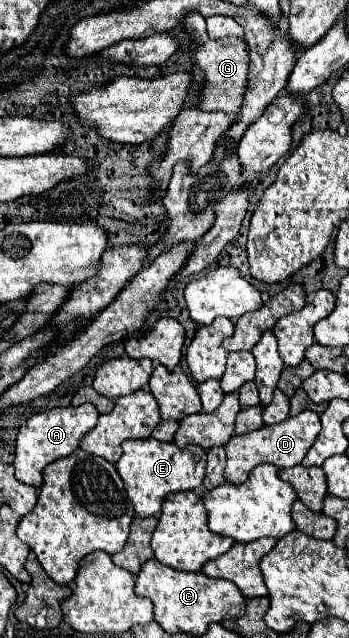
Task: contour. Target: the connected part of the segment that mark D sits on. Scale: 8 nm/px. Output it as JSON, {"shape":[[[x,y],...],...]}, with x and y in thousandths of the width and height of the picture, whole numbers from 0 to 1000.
{"shape":[[[871,643],[854,652],[831,652],[802,665],[785,668],[751,668],[734,677],[716,680],[693,680],[693,683],[665,683],[659,693],[642,699],[648,702],[648,737],[642,737],[642,749],[665,759],[693,759],[711,752],[722,734],[734,734],[739,727],[785,727],[797,734],[837,734],[854,730],[865,724],[865,718],[877,715],[877,708],[888,705],[888,699],[900,696],[905,683],[917,680],[917,652],[894,643]]]}

